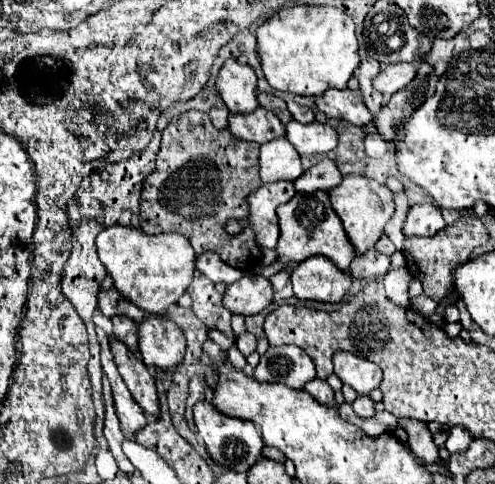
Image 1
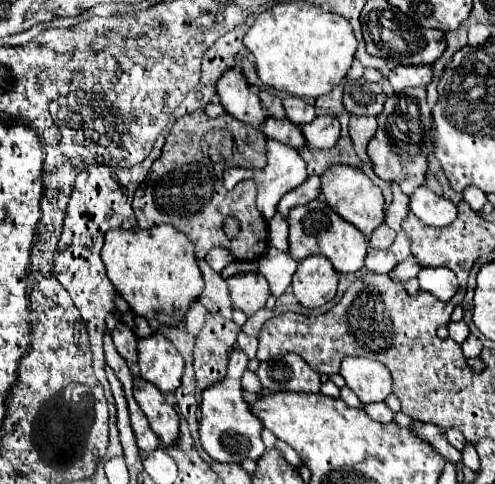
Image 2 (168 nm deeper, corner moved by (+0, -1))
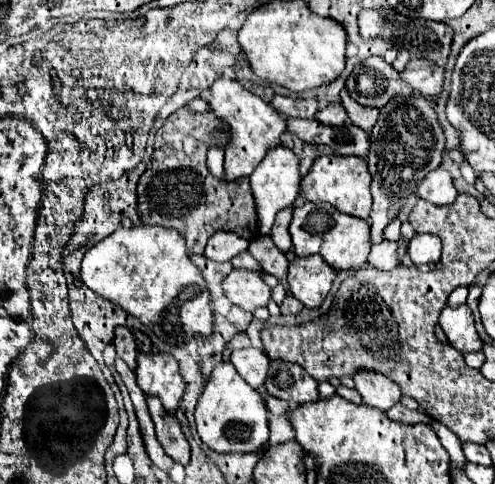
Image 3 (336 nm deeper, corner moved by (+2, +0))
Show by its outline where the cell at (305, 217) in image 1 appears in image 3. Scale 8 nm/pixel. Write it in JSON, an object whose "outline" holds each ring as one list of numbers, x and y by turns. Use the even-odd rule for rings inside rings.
{"outline":[[305,202,293,210,293,220,289,226,293,236,293,252,295,256,311,256,319,254,327,264,335,270,351,270,363,266,369,256,369,226,367,220,359,220,357,216,349,216,339,212,335,206,325,202]]}

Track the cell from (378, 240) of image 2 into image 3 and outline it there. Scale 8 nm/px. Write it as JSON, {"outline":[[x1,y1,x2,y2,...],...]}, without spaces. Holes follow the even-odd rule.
{"outline":[[395,220,395,222,391,222,387,228,385,228,385,240,395,240,395,242,399,242,399,244,409,244,409,240,407,238,403,238,403,234,401,234,401,222,399,220]]}

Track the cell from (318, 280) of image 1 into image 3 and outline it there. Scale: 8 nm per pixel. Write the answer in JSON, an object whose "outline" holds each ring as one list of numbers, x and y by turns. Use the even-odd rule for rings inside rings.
{"outline":[[321,256,307,258,289,258,289,274,287,282,297,300,301,300,307,308,319,308,325,296,331,290,337,272,331,268]]}

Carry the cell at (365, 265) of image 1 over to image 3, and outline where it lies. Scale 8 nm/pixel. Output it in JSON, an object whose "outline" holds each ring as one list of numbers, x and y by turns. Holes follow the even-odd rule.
{"outline":[[383,240,383,242,371,246,371,252,369,252,369,258,367,260,369,260,371,266,375,266,379,270,391,270,391,268,399,266,397,248,399,248,397,242]]}

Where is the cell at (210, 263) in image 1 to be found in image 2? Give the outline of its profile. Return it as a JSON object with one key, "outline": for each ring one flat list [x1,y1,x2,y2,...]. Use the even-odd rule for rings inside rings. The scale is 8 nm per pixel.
{"outline":[[215,247,215,249,211,249,211,253,205,257,205,261,209,263,209,267,211,267,213,271,221,273,221,271,223,271,231,261,233,261,233,257,231,257,231,253,229,253,227,249]]}

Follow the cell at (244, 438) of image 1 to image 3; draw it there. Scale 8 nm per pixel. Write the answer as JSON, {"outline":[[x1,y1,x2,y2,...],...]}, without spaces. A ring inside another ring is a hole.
{"outline":[[221,362,209,376,195,410,201,440,217,452,255,452,267,446,267,406,263,396,251,388,231,362]]}

